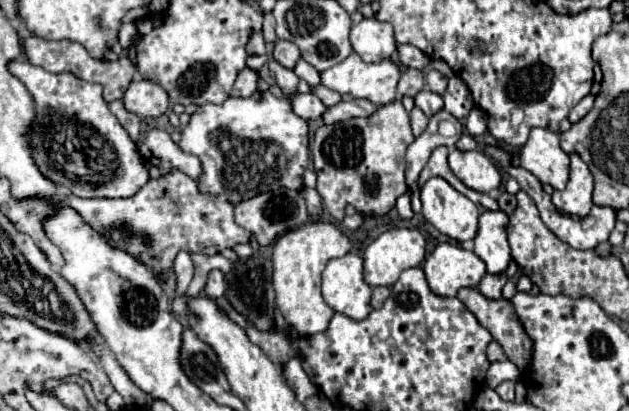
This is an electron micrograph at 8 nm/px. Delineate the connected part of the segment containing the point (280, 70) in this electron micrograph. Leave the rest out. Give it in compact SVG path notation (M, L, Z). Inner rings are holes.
M269 60L269 74L275 78L275 82L277 82L277 86L281 88L283 96L293 96L293 94L297 94L299 78L293 74L293 70L283 68L283 66L277 64L275 60Z

